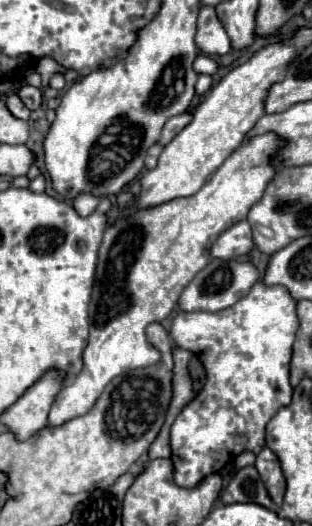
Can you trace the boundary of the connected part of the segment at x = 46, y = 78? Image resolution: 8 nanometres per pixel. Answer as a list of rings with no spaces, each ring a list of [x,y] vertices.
[[[43,57],[35,64],[35,70],[41,74],[42,90],[49,86],[51,77],[56,73],[64,74],[66,69],[59,65],[56,61],[53,61],[50,57]]]

